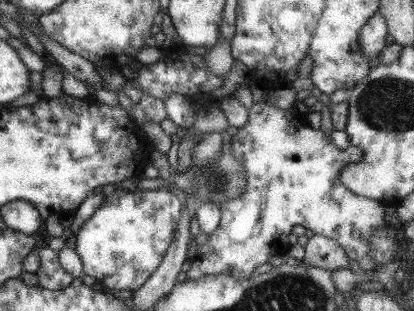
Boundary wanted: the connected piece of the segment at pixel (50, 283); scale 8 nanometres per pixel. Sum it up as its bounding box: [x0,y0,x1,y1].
[34,247,73,290]

